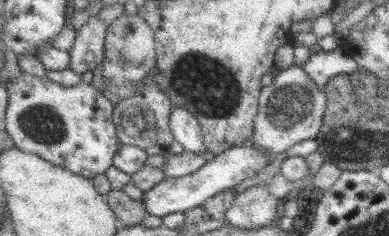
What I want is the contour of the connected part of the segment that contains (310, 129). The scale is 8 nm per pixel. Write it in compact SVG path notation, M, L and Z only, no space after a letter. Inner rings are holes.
M294 65L280 72L275 81L266 86L261 96L261 111L257 116L255 135L250 142L273 156L284 154L302 140L314 140L323 131L324 115L327 112L325 89L318 88L316 80L303 68Z

